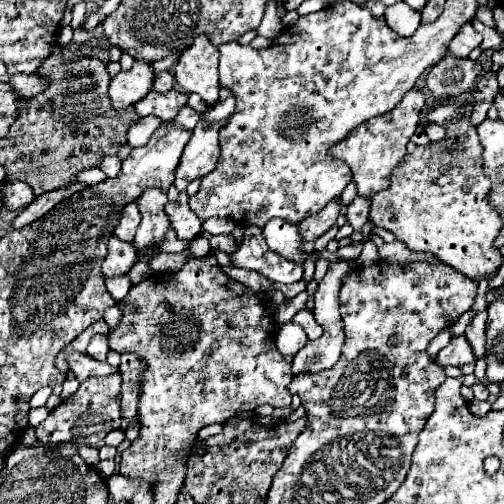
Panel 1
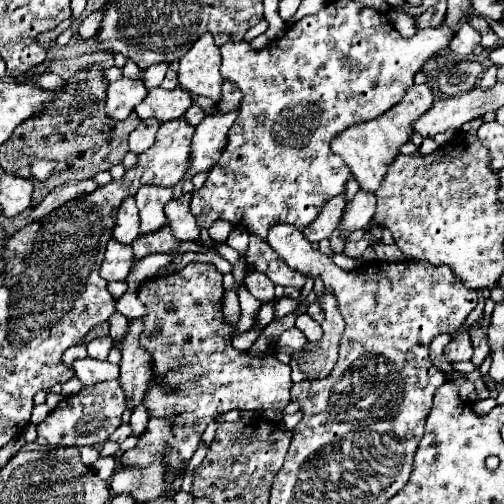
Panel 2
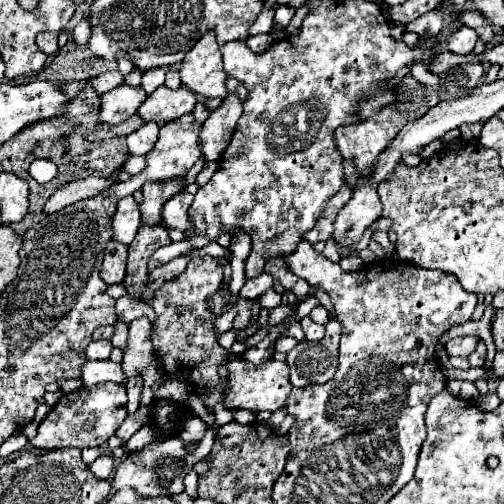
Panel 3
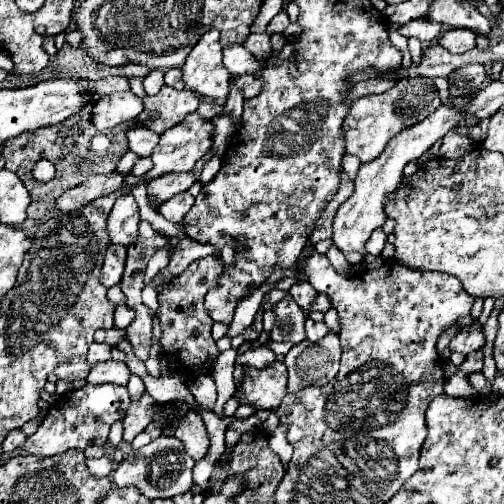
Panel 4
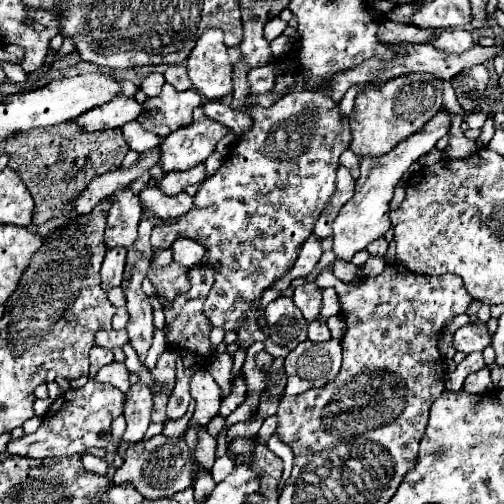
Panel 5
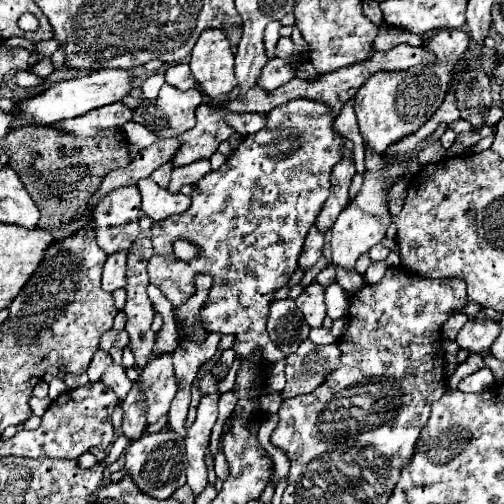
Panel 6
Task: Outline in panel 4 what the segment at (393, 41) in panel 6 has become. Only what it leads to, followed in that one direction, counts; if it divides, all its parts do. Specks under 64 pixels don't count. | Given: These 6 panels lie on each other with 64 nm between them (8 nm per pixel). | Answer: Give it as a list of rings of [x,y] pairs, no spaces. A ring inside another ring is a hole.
[[[420,18],[420,20],[412,20],[412,22],[404,24],[404,26],[400,26],[398,30],[406,38],[418,38],[420,42],[428,44],[428,42],[432,42],[442,32],[442,24],[434,24],[430,20]]]

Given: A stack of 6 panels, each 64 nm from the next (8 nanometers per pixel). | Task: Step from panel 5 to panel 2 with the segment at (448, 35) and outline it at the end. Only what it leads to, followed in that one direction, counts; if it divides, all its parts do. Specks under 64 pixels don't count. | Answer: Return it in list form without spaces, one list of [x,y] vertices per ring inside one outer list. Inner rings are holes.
[[[464,22],[458,28],[458,32],[454,34],[454,38],[450,40],[450,50],[456,54],[462,54],[462,56],[468,56],[468,54],[472,54],[474,46],[478,42],[480,42],[480,34],[468,22]]]

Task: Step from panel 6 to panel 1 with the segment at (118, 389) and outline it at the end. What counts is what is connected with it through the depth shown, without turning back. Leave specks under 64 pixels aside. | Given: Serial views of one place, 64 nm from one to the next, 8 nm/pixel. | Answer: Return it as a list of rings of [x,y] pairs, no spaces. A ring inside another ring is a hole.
[[[70,352],[68,360],[70,360],[70,372],[72,372],[80,382],[84,382],[86,378],[92,378],[92,376],[110,376],[112,372],[118,372],[118,370],[112,368],[108,362],[92,360],[88,354]]]

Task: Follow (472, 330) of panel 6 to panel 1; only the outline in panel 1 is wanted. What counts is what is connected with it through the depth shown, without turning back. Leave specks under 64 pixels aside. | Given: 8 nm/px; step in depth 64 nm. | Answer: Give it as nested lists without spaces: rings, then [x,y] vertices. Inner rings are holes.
[[[464,334],[454,336],[450,340],[450,344],[444,350],[440,350],[440,354],[438,354],[438,364],[440,366],[448,366],[448,364],[450,366],[464,366],[464,364],[470,364],[474,360],[476,360],[474,352],[472,352]]]

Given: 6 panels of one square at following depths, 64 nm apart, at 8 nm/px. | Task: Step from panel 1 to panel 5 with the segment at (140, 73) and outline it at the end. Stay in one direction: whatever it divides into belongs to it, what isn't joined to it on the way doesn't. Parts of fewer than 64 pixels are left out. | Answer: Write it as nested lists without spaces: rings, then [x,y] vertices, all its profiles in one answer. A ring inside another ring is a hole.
[[[116,96],[112,102],[106,102],[98,108],[92,108],[90,112],[84,112],[80,120],[74,120],[80,130],[84,132],[98,132],[108,128],[120,128],[130,120],[136,120],[142,112],[142,106],[134,98]]]

